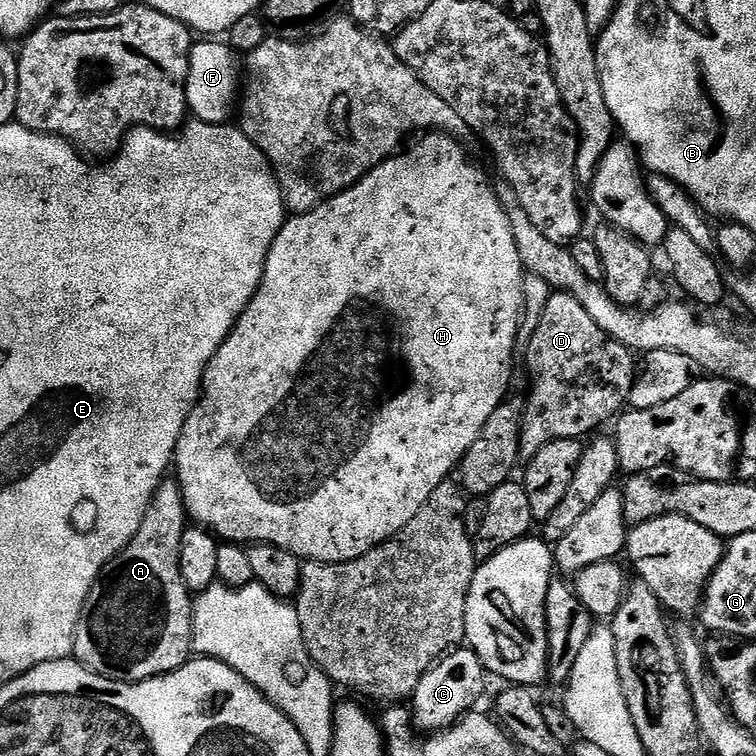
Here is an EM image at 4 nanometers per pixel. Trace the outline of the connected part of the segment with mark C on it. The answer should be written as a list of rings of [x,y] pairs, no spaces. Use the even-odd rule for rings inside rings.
[[[467,646],[453,648],[447,656],[436,661],[434,667],[426,670],[426,674],[422,674],[422,682],[418,682],[418,686],[412,691],[410,711],[413,725],[421,733],[431,734],[449,728],[468,715],[479,705],[476,703],[484,692],[484,675],[486,669],[474,649]]]

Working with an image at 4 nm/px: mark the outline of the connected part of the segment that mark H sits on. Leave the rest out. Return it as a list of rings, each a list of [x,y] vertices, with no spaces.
[[[432,134],[427,138],[428,144],[416,144],[412,152],[400,150],[394,158],[381,161],[379,167],[371,170],[364,176],[362,182],[357,182],[351,188],[340,193],[338,198],[325,200],[319,208],[311,208],[307,214],[296,214],[290,222],[285,223],[283,229],[276,235],[275,245],[268,251],[266,271],[260,279],[260,287],[257,296],[251,304],[244,307],[243,317],[236,322],[234,334],[229,336],[228,343],[220,347],[219,352],[214,354],[212,363],[204,371],[204,383],[202,385],[202,406],[197,407],[193,415],[188,417],[188,424],[182,430],[178,445],[178,464],[180,460],[180,476],[178,483],[182,494],[186,497],[188,515],[197,525],[211,530],[217,537],[226,538],[229,544],[251,546],[254,544],[275,544],[276,547],[293,552],[301,561],[327,560],[339,562],[341,560],[353,560],[362,558],[364,552],[374,550],[382,542],[386,542],[389,536],[393,536],[397,528],[406,526],[418,514],[421,504],[428,501],[428,496],[434,494],[436,487],[445,483],[448,476],[453,475],[454,466],[459,465],[461,459],[468,453],[468,448],[474,446],[476,434],[482,430],[482,426],[489,420],[493,408],[502,402],[500,392],[508,388],[508,352],[516,348],[516,336],[518,340],[518,313],[524,307],[524,269],[523,255],[518,254],[518,236],[508,232],[508,212],[500,208],[496,200],[492,200],[492,188],[484,184],[484,172],[476,168],[472,160],[464,152],[460,152],[459,143],[454,142],[453,137],[447,134]]]

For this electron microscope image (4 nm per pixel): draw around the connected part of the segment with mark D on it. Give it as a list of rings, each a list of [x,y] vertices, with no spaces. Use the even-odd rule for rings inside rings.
[[[556,290],[551,293],[542,312],[541,322],[526,347],[528,372],[532,375],[532,393],[524,404],[524,420],[520,424],[521,461],[532,460],[534,454],[542,450],[542,446],[555,440],[584,438],[587,432],[602,427],[608,419],[611,421],[629,403],[632,386],[638,375],[638,364],[632,361],[633,353],[610,339],[569,292]]]

